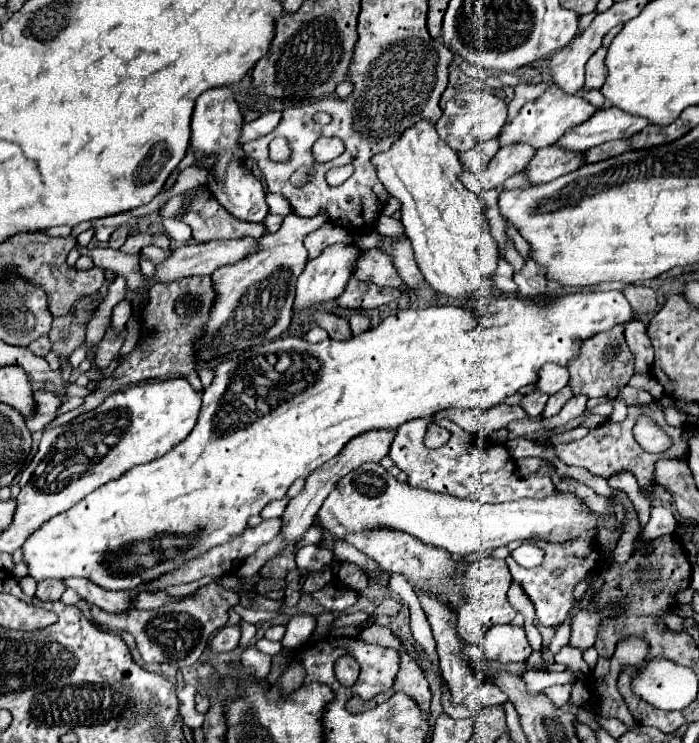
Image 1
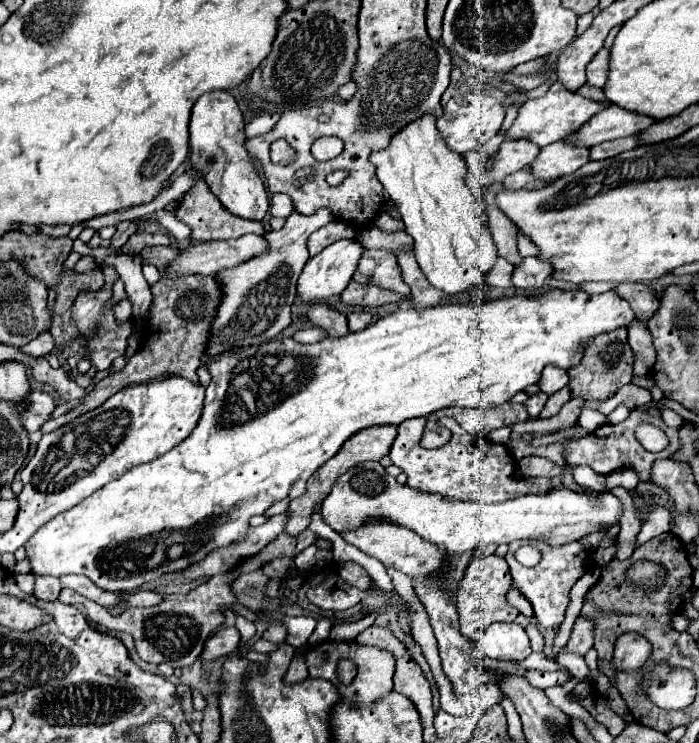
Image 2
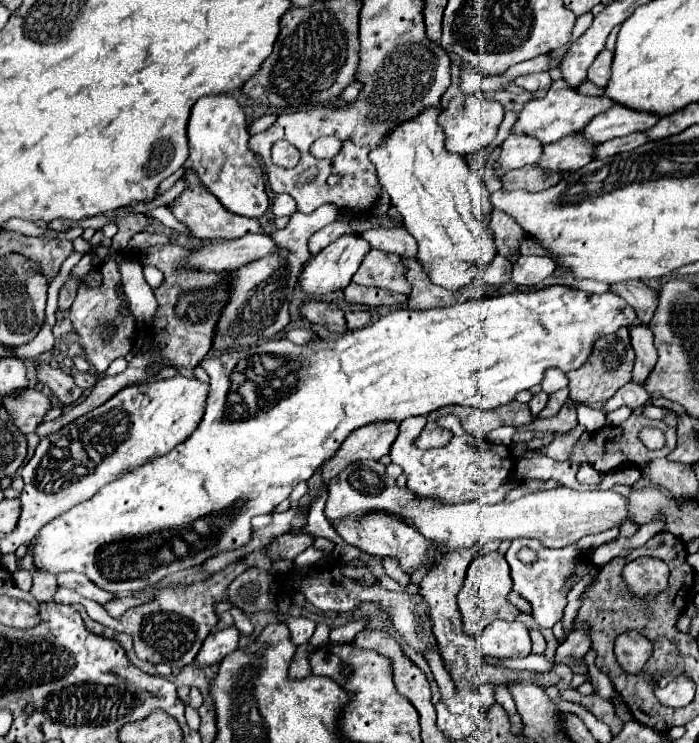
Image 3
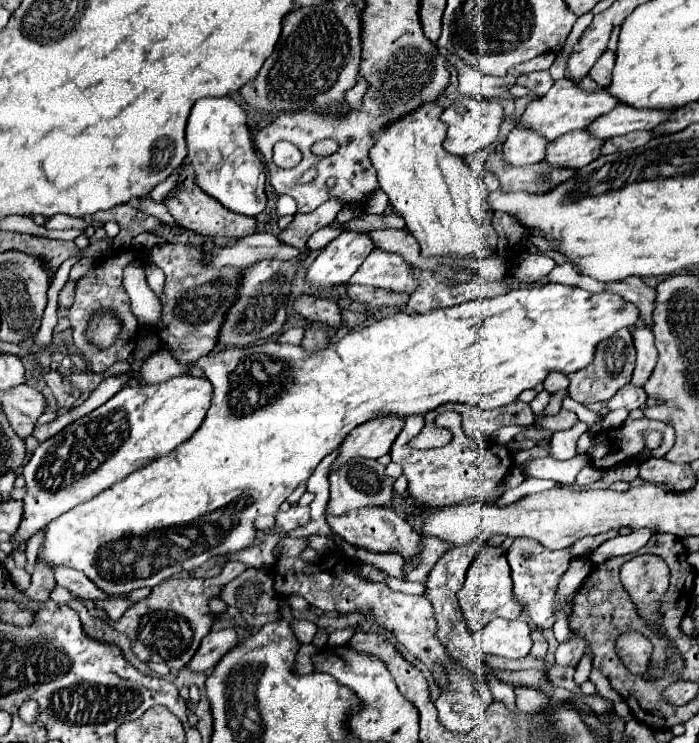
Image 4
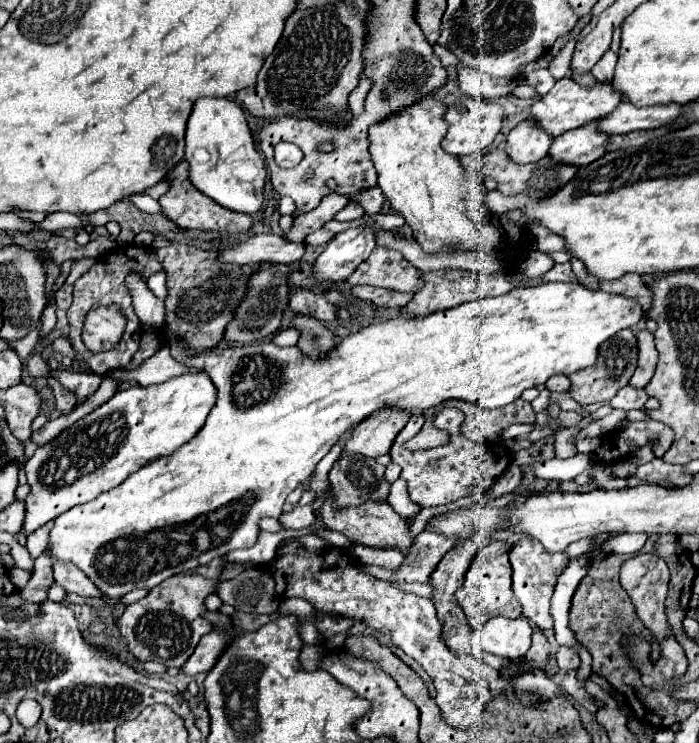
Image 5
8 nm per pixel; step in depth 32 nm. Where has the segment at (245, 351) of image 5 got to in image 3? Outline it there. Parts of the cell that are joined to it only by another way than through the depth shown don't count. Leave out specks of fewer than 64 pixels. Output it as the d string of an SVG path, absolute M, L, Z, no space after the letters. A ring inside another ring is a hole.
M546 286L546 288L534 288L534 290L516 290L516 292L510 292L510 294L504 294L504 296L482 298L482 300L474 300L474 302L454 304L454 306L436 308L436 310L432 308L432 310L424 310L424 312L402 308L402 310L396 310L396 312L390 312L390 314L382 316L380 320L376 320L376 322L372 322L372 324L368 324L360 330L348 330L342 338L324 340L324 342L318 342L314 346L306 346L306 344L296 346L288 340L268 340L264 344L258 344L258 346L252 346L252 348L246 348L246 350L222 352L220 356L204 358L200 362L200 366L210 376L210 396L208 396L208 406L206 406L206 414L202 418L200 428L192 432L190 440L186 440L184 444L178 444L178 448L174 448L166 456L160 456L160 458L144 464L142 468L136 468L134 472L128 472L126 476L122 476L122 480L116 480L114 484L108 484L106 488L102 488L102 492L94 494L90 500L74 506L72 510L64 512L62 516L54 518L52 522L48 522L36 534L38 544L34 548L34 564L42 570L52 572L52 574L58 574L62 570L82 572L98 588L102 588L110 594L116 594L116 596L122 594L122 592L132 592L132 590L156 586L162 578L166 578L166 576L170 576L178 570L188 570L188 568L200 566L208 558L212 558L220 552L238 550L238 548L246 546L252 538L252 524L250 524L252 518L258 516L258 514L272 514L274 508L290 496L290 492L294 490L294 486L298 482L308 480L314 474L314 470L340 448L340 444L346 440L346 436L352 430L356 430L360 426L366 426L370 422L378 422L378 420L398 420L398 422L402 422L410 416L426 416L432 410L438 410L446 404L462 404L462 406L474 406L474 408L482 408L482 410L504 406L504 404L512 402L518 392L540 384L542 378L544 378L544 372L548 368L558 368L562 372L570 372L570 370L576 370L576 368L584 366L590 360L594 342L598 338L614 334L618 328L632 326L634 322L636 322L636 310L613 292L590 294L590 292L568 288L568 286Z

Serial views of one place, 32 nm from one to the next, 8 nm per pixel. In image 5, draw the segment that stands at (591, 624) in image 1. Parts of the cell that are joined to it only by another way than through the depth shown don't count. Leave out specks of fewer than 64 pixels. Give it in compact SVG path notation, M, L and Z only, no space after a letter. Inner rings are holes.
M560 646L560 650L556 652L556 660L558 660L560 670L576 670L580 666L580 658L574 648Z

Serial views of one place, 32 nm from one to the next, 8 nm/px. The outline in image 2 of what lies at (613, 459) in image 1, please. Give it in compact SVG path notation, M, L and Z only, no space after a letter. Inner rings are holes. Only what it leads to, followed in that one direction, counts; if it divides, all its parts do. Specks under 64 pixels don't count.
M642 408L642 410L632 410L630 416L628 416L622 424L616 424L616 426L604 424L604 426L598 428L596 432L592 432L592 434L580 438L580 440L574 440L574 442L568 446L568 450L566 450L566 462L568 462L568 464L586 464L586 466L594 468L594 472L598 472L598 474L610 474L610 472L614 472L614 470L632 468L638 474L639 480L649 480L652 462L654 462L656 458L668 458L668 456L672 456L676 450L678 450L678 430L676 430L676 428L668 428L668 426L662 422L662 418L652 418L652 416L648 416L648 414L646 414L646 408ZM642 422L646 422L646 424L656 424L660 430L664 430L664 432L670 436L670 446L668 446L666 450L662 450L662 452L646 452L646 450L642 448L642 444L640 444L640 442L636 440L636 436L634 436L636 426L642 424Z

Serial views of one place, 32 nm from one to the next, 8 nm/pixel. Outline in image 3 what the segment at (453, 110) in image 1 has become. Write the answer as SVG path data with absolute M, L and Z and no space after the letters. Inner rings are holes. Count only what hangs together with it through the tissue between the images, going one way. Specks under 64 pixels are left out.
M460 94L452 98L448 108L440 114L440 120L438 120L446 134L446 144L444 144L446 150L452 154L468 156L480 150L482 146L488 146L496 138L502 118L504 118L504 108L494 98L484 98L482 94Z

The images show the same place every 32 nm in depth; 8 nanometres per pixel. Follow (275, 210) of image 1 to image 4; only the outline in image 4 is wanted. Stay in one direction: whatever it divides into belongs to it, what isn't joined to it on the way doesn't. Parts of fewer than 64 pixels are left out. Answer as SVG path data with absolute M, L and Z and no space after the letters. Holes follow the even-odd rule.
M278 196L278 200L276 200L276 212L280 216L286 216L286 214L294 216L296 214L296 202L290 196Z

